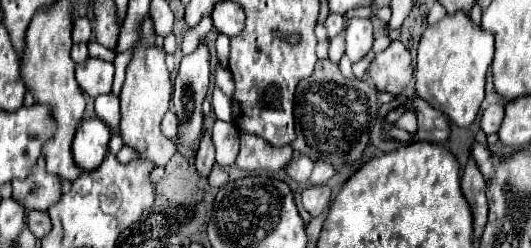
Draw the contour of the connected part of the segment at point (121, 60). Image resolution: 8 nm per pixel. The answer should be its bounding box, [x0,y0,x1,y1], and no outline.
[113,48,133,94]

